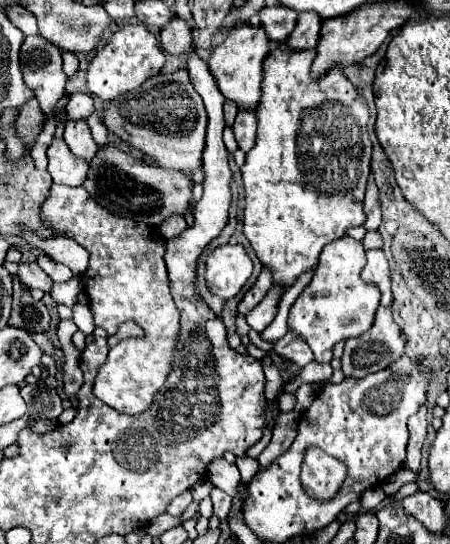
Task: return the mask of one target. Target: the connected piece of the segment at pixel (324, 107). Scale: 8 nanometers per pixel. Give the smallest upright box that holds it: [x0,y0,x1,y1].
[241,42,371,292]

